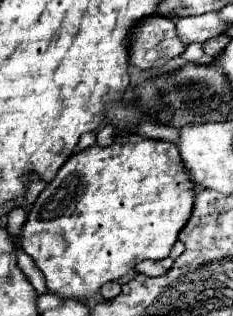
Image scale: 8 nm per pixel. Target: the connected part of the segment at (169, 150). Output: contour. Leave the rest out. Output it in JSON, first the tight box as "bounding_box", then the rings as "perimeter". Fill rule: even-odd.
{"bounding_box":[21,134,195,298],"perimeter":[[[139,134],[127,136],[123,144],[91,146],[75,152],[57,172],[55,180],[47,184],[21,232],[21,248],[35,260],[37,268],[47,280],[51,294],[61,298],[91,298],[107,282],[119,280],[141,260],[155,256],[163,260],[169,256],[183,224],[191,218],[195,204],[195,190],[189,172],[183,166],[179,148],[173,142],[143,138]]]}

